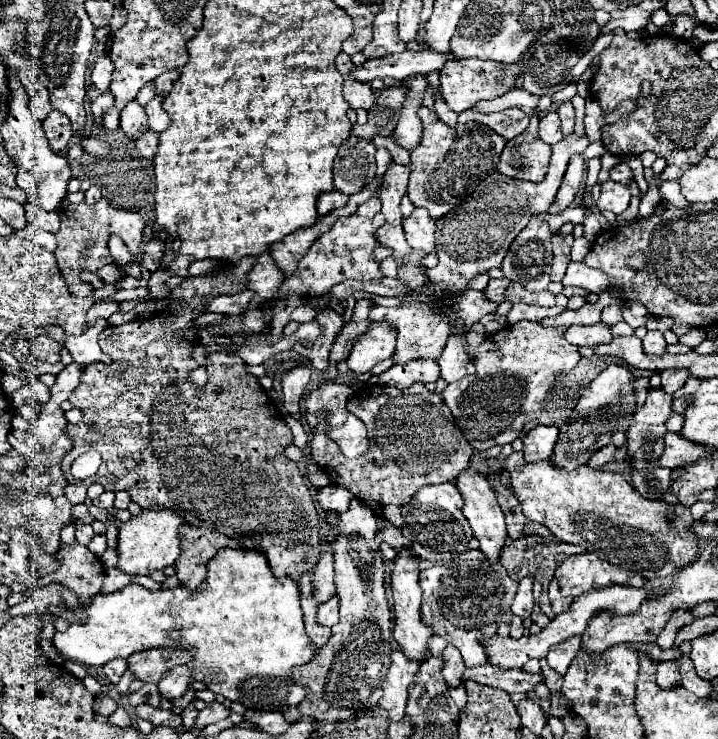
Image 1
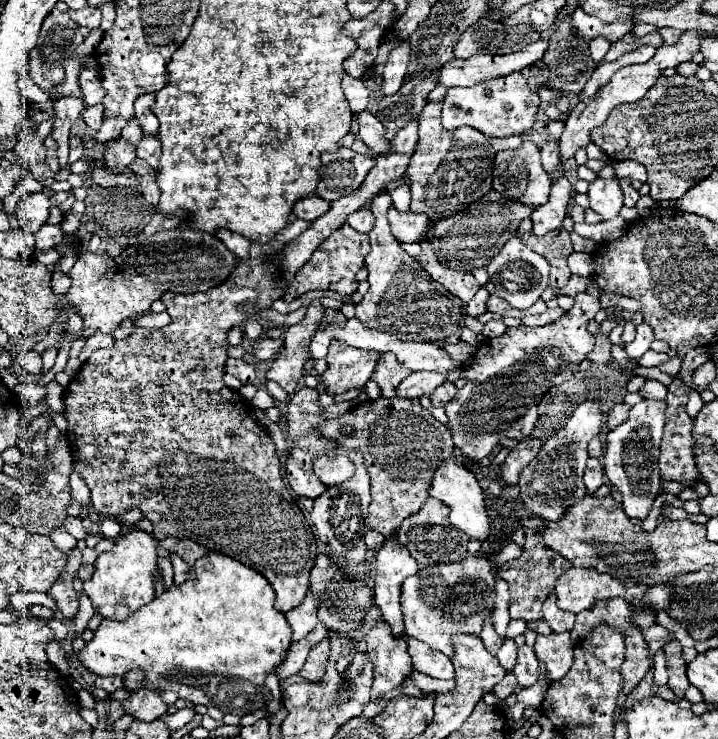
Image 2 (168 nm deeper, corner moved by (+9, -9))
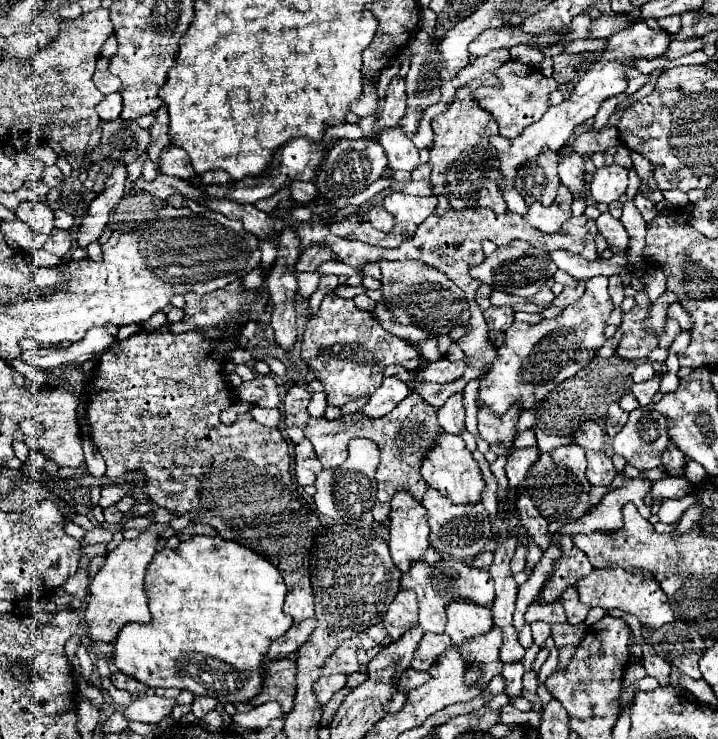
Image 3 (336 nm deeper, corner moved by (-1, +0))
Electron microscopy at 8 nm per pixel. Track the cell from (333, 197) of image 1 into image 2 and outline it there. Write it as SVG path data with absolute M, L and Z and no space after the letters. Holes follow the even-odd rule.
M306 196L306 198L300 198L300 200L294 204L292 212L294 212L298 218L302 218L302 220L316 220L316 218L320 218L328 208L330 208L330 204L324 202L324 200L320 200L318 196Z

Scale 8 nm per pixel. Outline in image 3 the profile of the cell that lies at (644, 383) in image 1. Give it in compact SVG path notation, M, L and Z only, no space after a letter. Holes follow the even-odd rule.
M612 403L608 407L608 415L606 415L606 433L610 437L614 437L624 427L626 419L628 419L628 413L620 407L620 403Z

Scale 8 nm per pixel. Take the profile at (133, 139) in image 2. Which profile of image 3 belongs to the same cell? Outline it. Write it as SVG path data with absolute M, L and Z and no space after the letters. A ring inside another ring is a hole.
M144 151L142 155L140 155L140 159L136 159L134 163L130 163L126 169L128 169L128 181L134 181L136 177L140 177L140 173L142 173L142 167L144 167L144 163L146 163L146 159L148 159L148 153Z

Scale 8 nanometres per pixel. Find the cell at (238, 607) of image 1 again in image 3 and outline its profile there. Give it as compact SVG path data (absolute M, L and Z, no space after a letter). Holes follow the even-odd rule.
M194 535L176 549L164 547L154 555L146 575L152 623L126 623L114 645L114 665L148 687L188 689L192 695L210 695L218 703L246 703L262 691L260 665L272 641L282 637L292 619L282 611L286 585L278 569L262 555L222 537Z

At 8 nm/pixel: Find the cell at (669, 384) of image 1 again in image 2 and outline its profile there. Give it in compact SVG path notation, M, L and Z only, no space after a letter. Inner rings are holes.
M646 380L644 386L640 388L640 394L642 398L648 398L648 400L666 400L668 388L656 380Z

